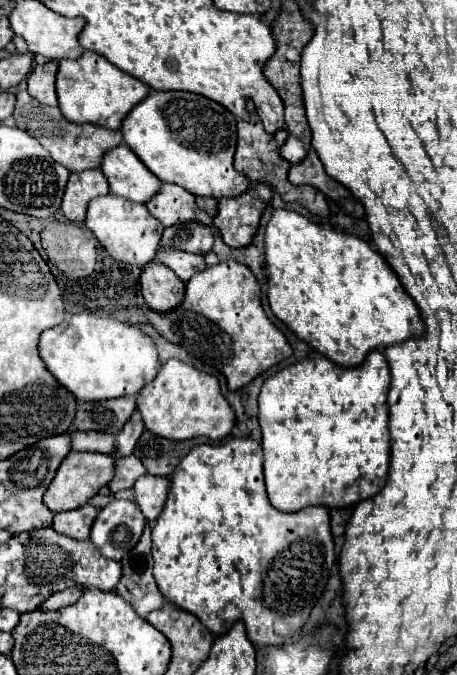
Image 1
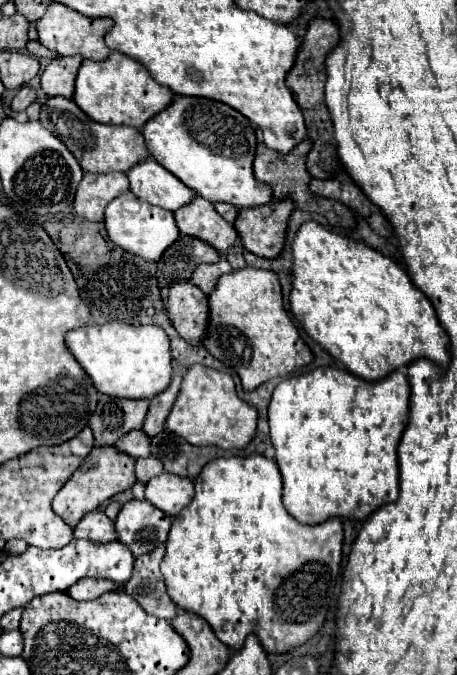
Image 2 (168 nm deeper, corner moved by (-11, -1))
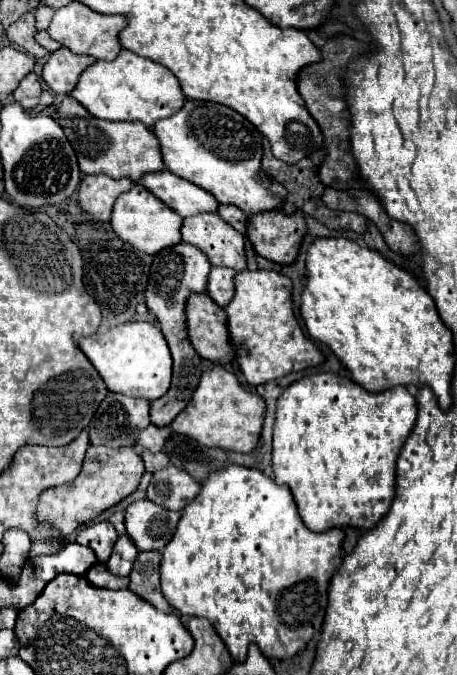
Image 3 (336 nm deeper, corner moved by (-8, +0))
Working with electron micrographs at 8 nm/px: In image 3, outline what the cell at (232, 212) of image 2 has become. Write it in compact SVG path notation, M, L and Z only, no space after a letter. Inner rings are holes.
M219 205L217 213L227 221L231 223L239 233L245 233L245 223L247 223L247 215L237 209L237 207L231 207L231 205Z

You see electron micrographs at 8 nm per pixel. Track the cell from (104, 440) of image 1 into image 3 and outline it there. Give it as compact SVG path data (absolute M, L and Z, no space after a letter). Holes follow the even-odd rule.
M149 425L147 429L141 429L141 431L139 431L137 441L135 441L135 447L139 447L139 449L147 449L147 451L157 453L157 451L161 451L161 447L163 447L165 439L169 437L169 433L171 433L171 431L169 431L169 427L159 429L159 427Z

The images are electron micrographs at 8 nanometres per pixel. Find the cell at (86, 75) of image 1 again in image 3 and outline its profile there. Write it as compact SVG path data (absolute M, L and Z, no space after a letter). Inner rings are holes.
M125 49L113 61L95 61L89 65L81 73L71 97L77 99L93 117L107 121L141 121L147 127L173 115L181 109L181 103L185 103L179 81L167 67Z

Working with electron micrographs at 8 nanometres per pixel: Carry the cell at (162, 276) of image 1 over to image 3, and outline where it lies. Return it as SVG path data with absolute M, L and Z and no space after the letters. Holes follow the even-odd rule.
M191 293L185 305L185 321L187 321L187 337L193 349L213 363L229 363L233 359L233 351L229 351L229 339L225 331L225 311L207 293Z

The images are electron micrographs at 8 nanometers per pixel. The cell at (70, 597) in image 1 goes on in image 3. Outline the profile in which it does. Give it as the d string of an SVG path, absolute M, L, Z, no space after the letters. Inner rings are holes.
M91 567L89 573L85 575L85 579L93 587L101 587L101 589L127 589L127 585L129 585L127 577L109 575L109 571L105 571L105 567Z

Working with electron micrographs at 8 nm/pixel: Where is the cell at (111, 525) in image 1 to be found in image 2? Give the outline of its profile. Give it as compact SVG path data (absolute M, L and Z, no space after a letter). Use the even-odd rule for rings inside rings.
M130 500L122 506L114 524L118 540L126 544L134 556L140 556L166 542L172 518L148 500Z

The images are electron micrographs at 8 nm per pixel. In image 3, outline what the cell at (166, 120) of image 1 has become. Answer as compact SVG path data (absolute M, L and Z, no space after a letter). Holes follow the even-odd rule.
M187 99L171 117L161 119L153 127L161 145L165 169L209 191L219 203L235 205L245 213L277 209L285 197L285 189L267 179L261 171L261 133L237 111L209 101Z

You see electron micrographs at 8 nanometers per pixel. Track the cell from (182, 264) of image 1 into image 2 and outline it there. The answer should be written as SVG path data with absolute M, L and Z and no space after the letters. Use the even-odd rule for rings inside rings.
M220 258L216 264L200 264L196 270L194 270L194 276L192 276L192 282L202 288L206 294L212 292L212 288L216 286L216 280L222 276L222 274L228 274L232 272L232 266L228 264L226 258Z

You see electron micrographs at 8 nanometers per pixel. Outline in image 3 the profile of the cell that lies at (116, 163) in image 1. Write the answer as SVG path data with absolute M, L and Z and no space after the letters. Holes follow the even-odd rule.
M167 169L145 173L137 183L149 189L159 201L163 201L181 217L197 215L199 211L217 211L219 207L217 199L211 193L205 193L201 187L173 175Z

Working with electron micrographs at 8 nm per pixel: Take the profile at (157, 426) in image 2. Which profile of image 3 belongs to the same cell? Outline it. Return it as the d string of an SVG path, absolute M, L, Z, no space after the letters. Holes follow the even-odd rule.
M177 243L173 247L167 247L167 249L159 251L153 259L151 273L149 273L149 285L145 291L145 303L157 315L157 321L161 325L161 331L167 339L167 345L169 345L171 357L173 357L171 387L163 397L159 397L151 403L151 423L155 427L167 427L175 419L175 415L187 407L193 387L197 387L197 379L205 367L205 361L197 355L197 351L191 347L191 343L187 339L183 309L185 309L185 301L187 301L189 293L205 291L209 271L211 271L209 259L203 255L201 249L197 249L189 243Z

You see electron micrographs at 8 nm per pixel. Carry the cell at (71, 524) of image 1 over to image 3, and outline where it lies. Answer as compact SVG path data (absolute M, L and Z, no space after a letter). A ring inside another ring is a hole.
M107 521L93 523L93 525L85 527L83 531L79 531L79 535L77 535L77 543L91 547L95 551L97 559L103 559L103 561L109 559L115 541L117 541L117 531Z

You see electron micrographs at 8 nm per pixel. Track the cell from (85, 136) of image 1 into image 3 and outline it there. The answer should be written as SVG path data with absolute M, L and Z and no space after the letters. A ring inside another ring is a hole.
M69 95L59 103L57 113L53 113L53 117L57 119L69 143L73 145L83 173L105 173L109 177L129 177L137 181L141 175L149 171L165 169L159 141L153 135L153 131L143 123L113 123L97 119L89 115L89 111L83 109Z

